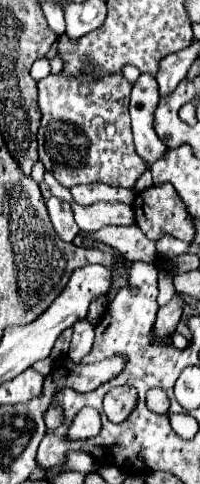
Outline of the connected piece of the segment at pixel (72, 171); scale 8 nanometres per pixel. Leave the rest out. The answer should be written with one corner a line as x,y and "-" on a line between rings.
121,73
105,75
101,79
93,79
91,75
81,75
77,79
59,75
49,75
37,83
39,89
39,111
41,123
37,131
39,143
39,161
45,165
45,171
53,173
53,177
63,187
73,187
79,183
105,183
111,187
133,189
135,181
147,169
147,163
135,155
133,137
131,137
131,121
129,121
129,93
131,83
123,79

